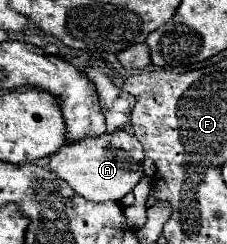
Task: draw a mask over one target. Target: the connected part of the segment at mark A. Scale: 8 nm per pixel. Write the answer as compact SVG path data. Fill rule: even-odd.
M127 130L103 134L99 138L85 138L77 144L61 146L57 154L53 154L49 168L57 172L67 184L83 198L91 202L109 202L123 200L137 182L143 178L143 146L139 140Z

